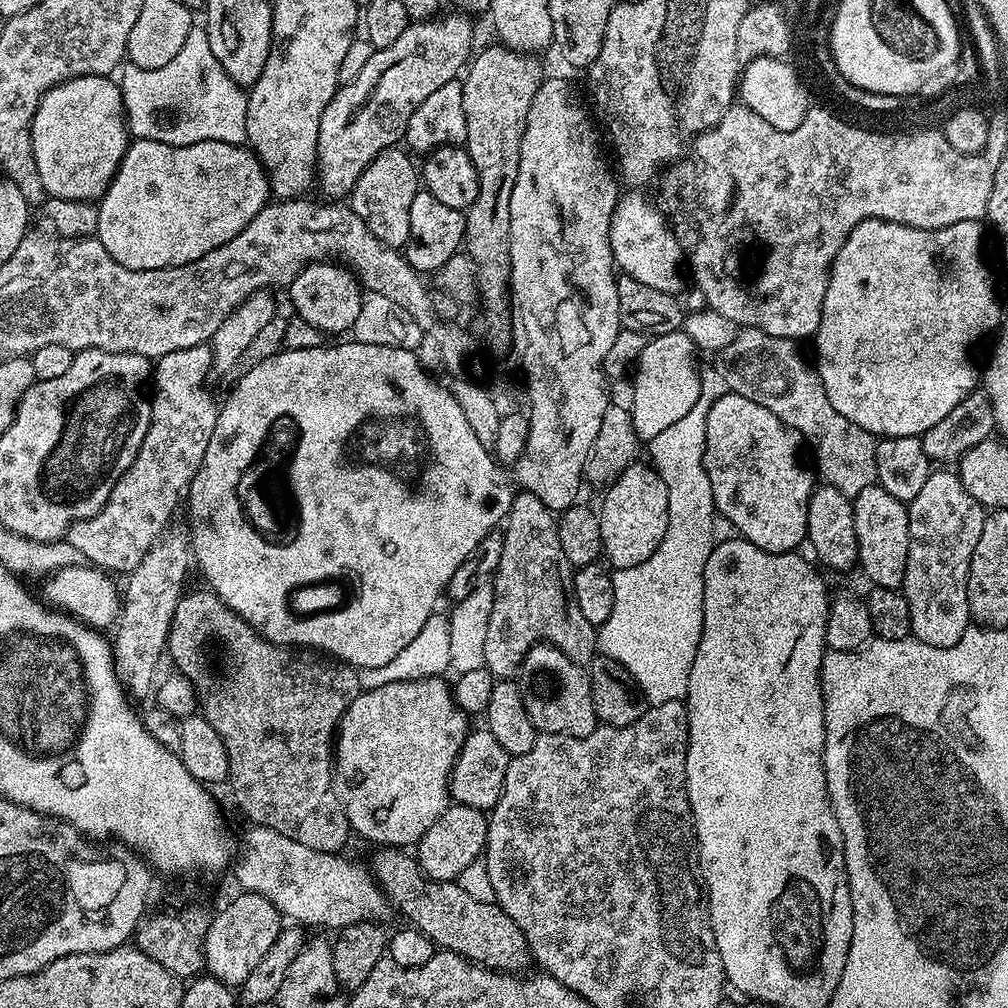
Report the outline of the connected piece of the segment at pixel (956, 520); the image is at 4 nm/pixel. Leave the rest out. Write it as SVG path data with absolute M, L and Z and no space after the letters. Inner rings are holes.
M952 470L929 471L918 498L908 504L910 550L902 591L910 606L911 635L930 646L954 646L970 626L968 575L986 509L962 486Z

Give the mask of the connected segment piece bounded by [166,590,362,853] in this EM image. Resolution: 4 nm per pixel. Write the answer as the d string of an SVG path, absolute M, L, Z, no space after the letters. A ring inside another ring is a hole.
M188 590L181 596L168 631L166 652L169 657L172 655L172 660L176 663L175 671L190 678L196 691L199 711L206 718L206 722L210 722L210 726L214 726L214 730L218 730L218 734L226 746L226 754L230 758L227 783L232 784L232 796L236 799L237 806L252 819L253 825L278 830L278 834L286 834L290 838L294 838L294 842L302 842L302 846L310 846L310 850L339 853L343 849L340 847L347 842L348 836L350 837L350 829L342 801L334 787L334 729L344 717L344 712L350 706L350 702L354 702L354 698L362 691L359 671L351 664L345 664L343 660L338 660L335 656L329 656L319 650L303 646L274 644L271 640L264 639L255 628L251 628L243 618L237 616L236 612L215 592L203 591Z

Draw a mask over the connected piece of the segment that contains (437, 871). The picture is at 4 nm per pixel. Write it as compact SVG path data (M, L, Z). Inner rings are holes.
M455 802L422 834L419 844L415 845L414 855L421 873L429 880L459 881L462 870L481 859L488 841L488 816L481 809Z

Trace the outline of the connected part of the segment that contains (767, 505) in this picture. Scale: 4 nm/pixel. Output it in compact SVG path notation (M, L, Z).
M725 391L724 395L719 396L715 402L710 406L710 410L706 414L706 442L704 443L704 469L706 470L706 474L710 478L710 490L714 494L714 502L716 503L717 513L722 517L725 516L726 519L729 520L730 523L733 524L734 527L737 528L739 535L743 537L745 540L749 540L750 542L754 542L754 546L758 546L762 550L766 550L767 552L794 552L797 551L801 546L805 543L806 537L808 535L808 507L810 506L810 498L812 497L812 489L814 487L814 481L812 481L813 473L810 471L808 473L808 468L804 465L804 460L800 457L800 444L802 448L802 437L799 432L795 432L790 426L786 426L786 422L782 422L782 418L778 418L778 414L774 414L770 410L766 410L766 406L758 406L758 402L750 402L750 398L742 398L742 394L738 394L737 392Z

